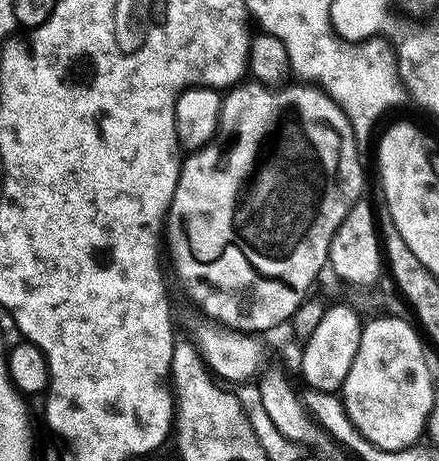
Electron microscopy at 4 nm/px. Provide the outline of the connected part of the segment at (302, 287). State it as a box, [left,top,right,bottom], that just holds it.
[164,80,363,332]

